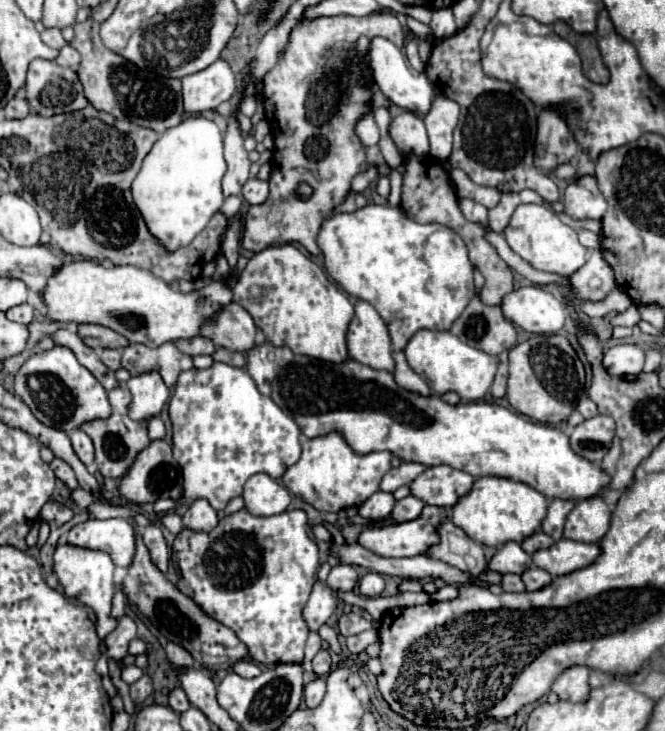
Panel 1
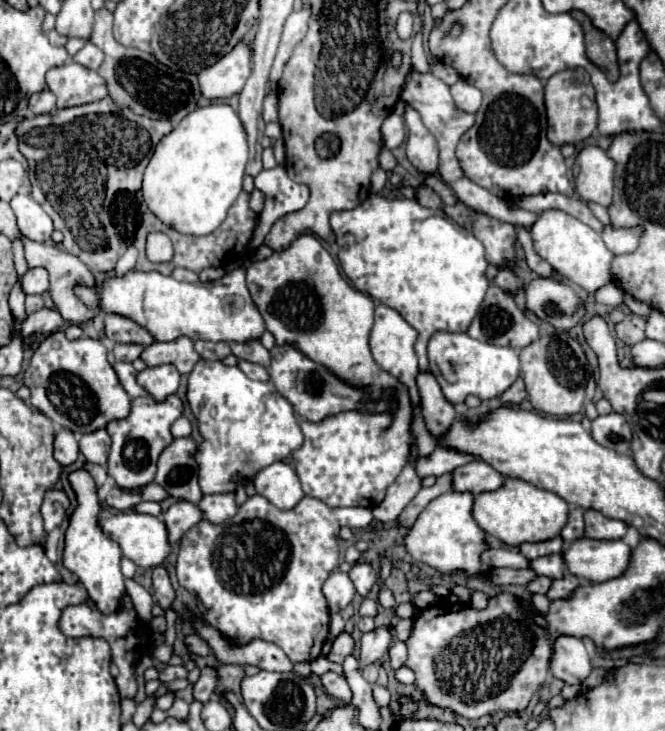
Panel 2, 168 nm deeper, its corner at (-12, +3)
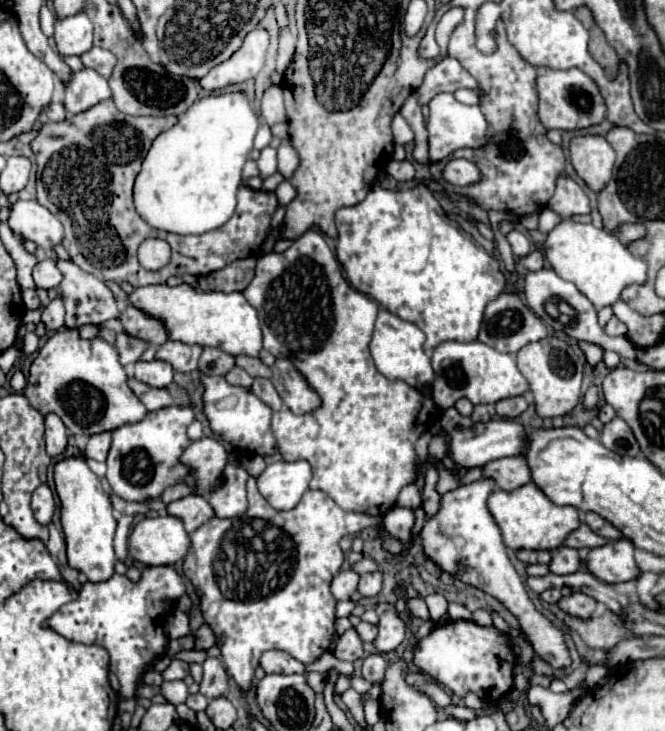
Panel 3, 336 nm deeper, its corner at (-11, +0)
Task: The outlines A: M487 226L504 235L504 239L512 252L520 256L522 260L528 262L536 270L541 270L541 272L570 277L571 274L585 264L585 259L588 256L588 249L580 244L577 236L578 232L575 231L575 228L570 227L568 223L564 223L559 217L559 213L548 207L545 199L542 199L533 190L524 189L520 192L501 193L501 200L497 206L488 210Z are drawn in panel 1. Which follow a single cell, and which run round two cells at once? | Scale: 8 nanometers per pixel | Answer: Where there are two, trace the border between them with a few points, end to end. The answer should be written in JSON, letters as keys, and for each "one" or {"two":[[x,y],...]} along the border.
{"A":{"two":[[546,204],[535,202],[520,203],[513,210],[501,232]]}}

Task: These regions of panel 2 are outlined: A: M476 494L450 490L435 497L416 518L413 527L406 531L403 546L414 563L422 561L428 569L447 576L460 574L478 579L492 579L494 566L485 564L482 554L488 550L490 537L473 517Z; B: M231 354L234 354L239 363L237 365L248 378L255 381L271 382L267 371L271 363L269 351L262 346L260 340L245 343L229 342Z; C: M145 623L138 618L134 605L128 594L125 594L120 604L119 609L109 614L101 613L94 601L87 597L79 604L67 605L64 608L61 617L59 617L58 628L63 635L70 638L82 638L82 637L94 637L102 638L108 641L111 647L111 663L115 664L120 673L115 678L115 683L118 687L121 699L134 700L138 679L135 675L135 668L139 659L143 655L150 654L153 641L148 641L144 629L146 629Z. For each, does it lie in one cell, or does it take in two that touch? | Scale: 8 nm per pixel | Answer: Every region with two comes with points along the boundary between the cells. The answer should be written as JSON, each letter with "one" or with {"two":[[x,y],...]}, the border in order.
{"A":"one","B":{"two":[[239,360],[248,360],[266,367]]},"C":"one"}

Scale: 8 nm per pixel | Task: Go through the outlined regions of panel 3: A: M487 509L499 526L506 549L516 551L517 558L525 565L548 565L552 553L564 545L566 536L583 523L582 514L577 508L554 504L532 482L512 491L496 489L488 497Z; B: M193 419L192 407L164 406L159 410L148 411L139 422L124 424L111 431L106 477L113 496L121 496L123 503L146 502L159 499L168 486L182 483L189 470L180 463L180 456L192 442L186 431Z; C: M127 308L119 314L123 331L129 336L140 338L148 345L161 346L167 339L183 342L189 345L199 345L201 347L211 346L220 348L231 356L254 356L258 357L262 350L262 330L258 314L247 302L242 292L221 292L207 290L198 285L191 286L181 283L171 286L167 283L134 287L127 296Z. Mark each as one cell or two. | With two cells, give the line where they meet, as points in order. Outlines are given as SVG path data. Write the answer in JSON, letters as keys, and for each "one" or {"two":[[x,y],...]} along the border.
{"A":{"two":[[516,551],[526,548],[549,549],[552,552]]},"B":"one","C":{"two":[[127,305],[136,307],[158,319],[162,323],[168,338]]}}

